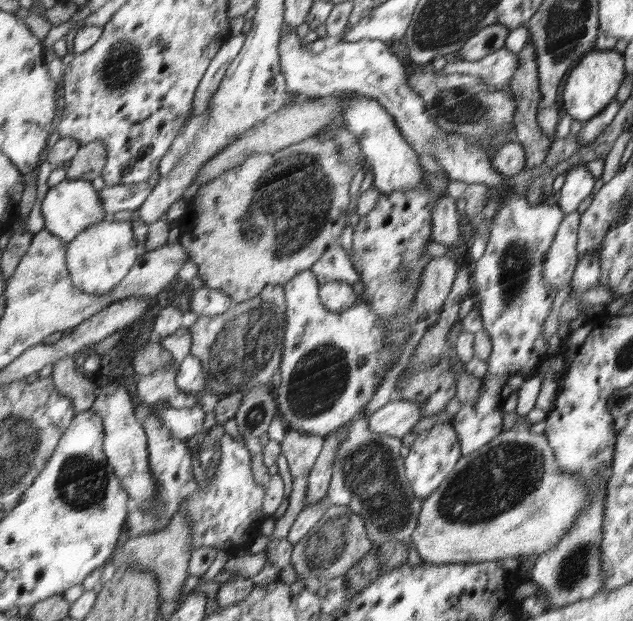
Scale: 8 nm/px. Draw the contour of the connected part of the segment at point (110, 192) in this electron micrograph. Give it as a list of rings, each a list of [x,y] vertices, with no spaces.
[[[153,170],[153,173],[147,179],[131,185],[105,186],[103,190],[98,191],[102,199],[103,209],[108,216],[117,211],[133,211],[141,207],[142,201],[153,191],[160,178],[159,170]]]

